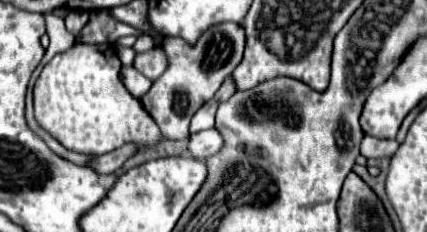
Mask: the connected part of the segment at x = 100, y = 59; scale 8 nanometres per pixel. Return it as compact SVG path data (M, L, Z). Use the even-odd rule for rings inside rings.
M74 44L57 54L39 74L33 88L35 120L67 150L99 156L128 143L145 152L163 140L155 120L125 90L119 78L121 62L113 44ZM121 114L125 114L122 121Z

